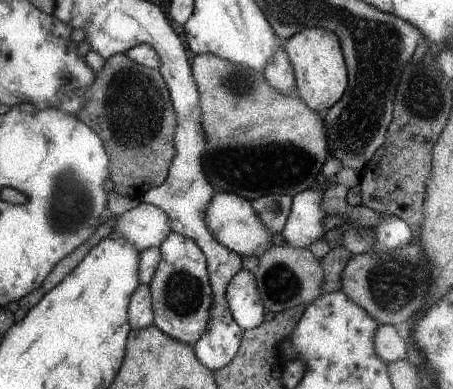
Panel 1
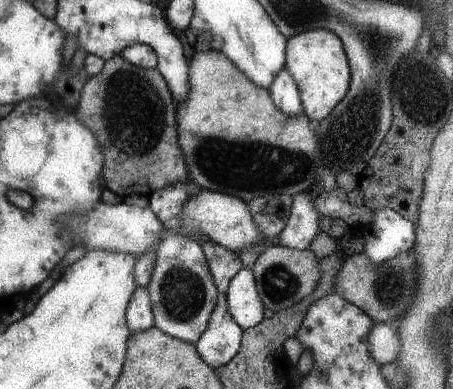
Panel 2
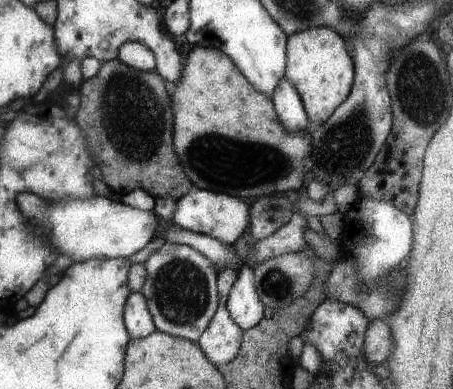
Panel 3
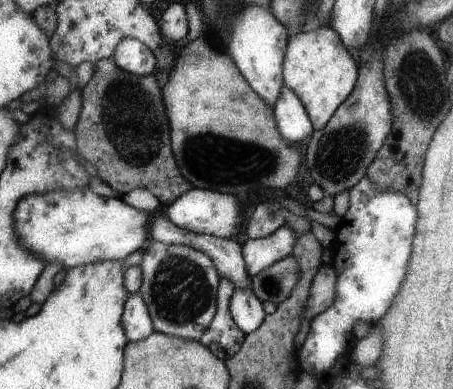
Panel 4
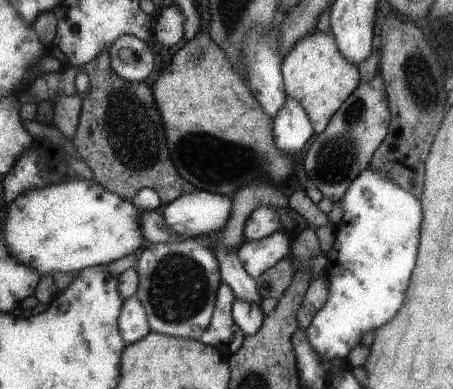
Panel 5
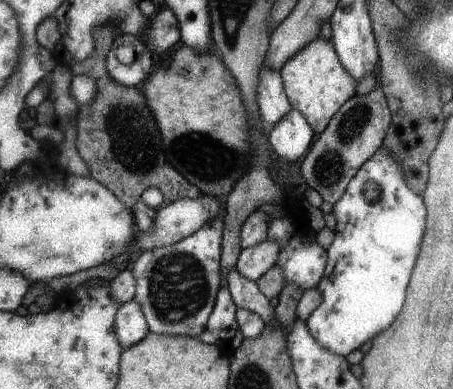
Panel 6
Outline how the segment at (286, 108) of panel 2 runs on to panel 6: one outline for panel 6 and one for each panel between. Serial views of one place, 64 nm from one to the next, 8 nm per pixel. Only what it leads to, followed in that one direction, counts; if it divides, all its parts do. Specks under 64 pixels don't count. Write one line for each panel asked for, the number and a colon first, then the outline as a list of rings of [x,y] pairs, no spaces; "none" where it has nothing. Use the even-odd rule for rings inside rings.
3: [[[283,76],[275,84],[271,92],[271,102],[279,116],[279,122],[287,132],[303,132],[309,116],[305,114],[303,102],[295,90],[295,86]]]
4: [[[281,86],[281,92],[275,100],[273,114],[275,114],[275,128],[287,144],[299,146],[299,142],[313,132],[299,98],[285,86]]]
5: [[[285,98],[283,106],[277,110],[273,122],[271,122],[271,136],[273,144],[279,152],[287,156],[297,156],[305,148],[305,142],[313,136],[313,128],[303,112],[303,108],[293,100]]]
6: [[[289,108],[289,112],[285,112],[285,116],[281,116],[273,128],[269,128],[267,142],[277,156],[293,164],[305,154],[313,136],[315,134],[311,132],[305,118],[295,108]]]

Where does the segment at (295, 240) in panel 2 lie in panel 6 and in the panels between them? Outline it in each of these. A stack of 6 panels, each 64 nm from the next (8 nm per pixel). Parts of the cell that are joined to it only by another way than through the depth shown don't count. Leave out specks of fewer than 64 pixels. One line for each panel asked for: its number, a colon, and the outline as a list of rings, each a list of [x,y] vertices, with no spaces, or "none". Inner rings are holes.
3: [[[293,212],[291,220],[283,228],[279,228],[275,234],[271,234],[265,240],[257,240],[257,244],[253,246],[253,256],[249,258],[247,266],[253,268],[255,264],[259,264],[271,256],[279,256],[283,252],[289,252],[289,254],[301,252],[307,246],[307,240],[305,240],[307,230],[311,230],[311,228],[307,224],[305,214]]]
4: [[[287,224],[259,240],[241,238],[241,254],[243,254],[249,278],[259,274],[263,268],[271,266],[273,262],[279,262],[281,258],[289,256],[295,248],[295,242],[297,242],[297,236]]]
5: [[[281,228],[263,240],[243,242],[237,250],[237,258],[243,270],[247,272],[247,276],[255,280],[273,264],[283,260],[287,250],[289,250],[289,238],[285,236],[285,230]]]
6: [[[271,240],[259,242],[253,248],[249,246],[239,252],[235,270],[239,272],[239,276],[243,276],[251,282],[257,282],[269,268],[273,268],[277,254],[279,254],[279,246],[275,242],[271,242]]]

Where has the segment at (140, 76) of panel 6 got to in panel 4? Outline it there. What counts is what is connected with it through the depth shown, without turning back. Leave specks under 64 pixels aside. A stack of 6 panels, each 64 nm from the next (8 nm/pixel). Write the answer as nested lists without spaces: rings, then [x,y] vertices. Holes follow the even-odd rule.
[[[131,38],[121,40],[111,58],[119,68],[137,76],[149,74],[157,68],[155,54],[145,44],[141,44],[139,40],[131,40]]]

